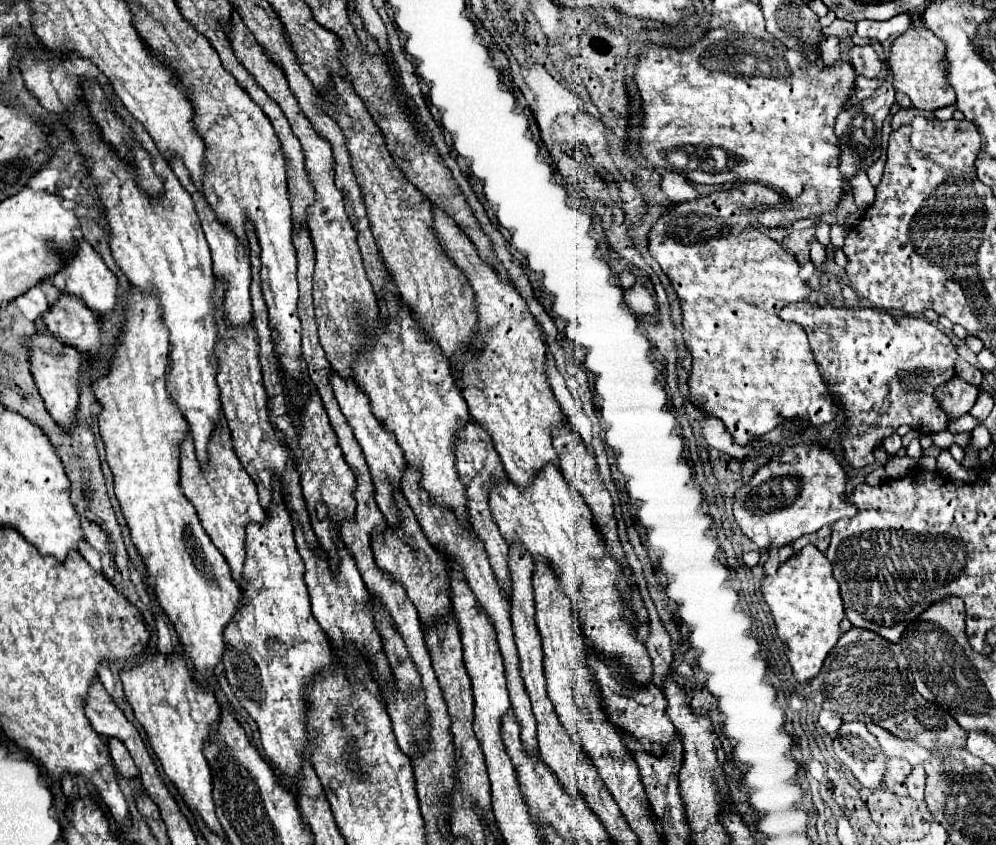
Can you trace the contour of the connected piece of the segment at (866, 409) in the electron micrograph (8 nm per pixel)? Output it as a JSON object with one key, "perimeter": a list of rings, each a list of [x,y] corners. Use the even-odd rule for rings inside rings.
{"perimeter":[[[827,296],[821,306],[809,304],[809,300],[793,302],[779,312],[779,318],[795,322],[807,332],[827,390],[833,402],[843,406],[843,424],[849,430],[841,438],[843,460],[861,470],[873,464],[873,448],[901,424],[927,430],[935,418],[943,416],[933,402],[933,390],[955,376],[957,352],[947,334],[927,320],[893,318],[877,308],[855,310],[833,304],[833,296]]]}

